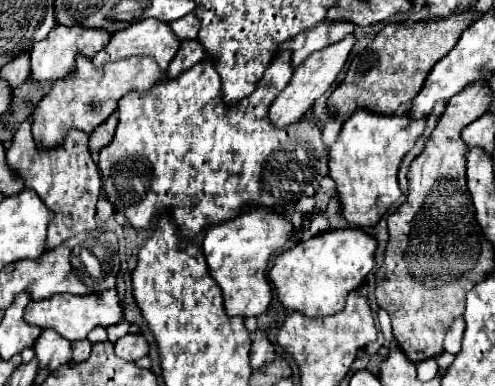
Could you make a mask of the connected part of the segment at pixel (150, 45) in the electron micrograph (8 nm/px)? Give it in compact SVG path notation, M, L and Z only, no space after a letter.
M146 18L146 22L136 22L134 26L128 26L126 30L114 34L108 46L100 50L92 62L96 66L102 66L106 62L128 56L150 56L162 70L166 70L178 52L178 46L180 40L174 38L168 22L154 22L154 18Z

